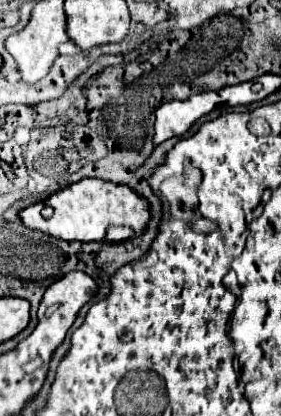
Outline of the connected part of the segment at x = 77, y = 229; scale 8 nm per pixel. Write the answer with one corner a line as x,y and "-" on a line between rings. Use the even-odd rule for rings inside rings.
81,179
79,183
73,183
57,193
53,193
47,201
35,203
27,209
23,209
21,213
21,221
31,227
31,229
39,229
51,237
61,237
67,241
105,241
107,229
115,227
115,225
123,225
123,227
131,227
135,231
135,235
141,235
149,223
149,203
143,195
139,195
137,191
133,191
127,185
117,185
111,181
103,181
103,179
-
43,207
53,207
55,213
53,217
45,219
41,215

